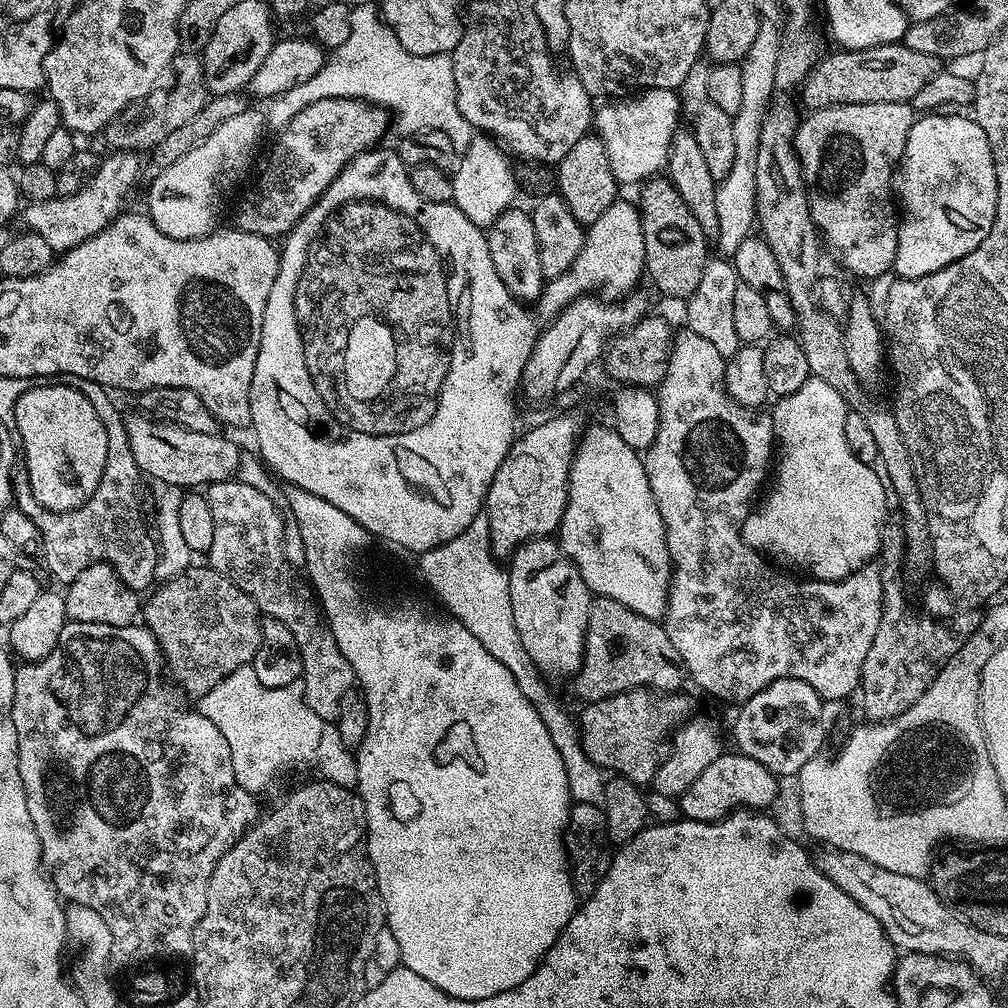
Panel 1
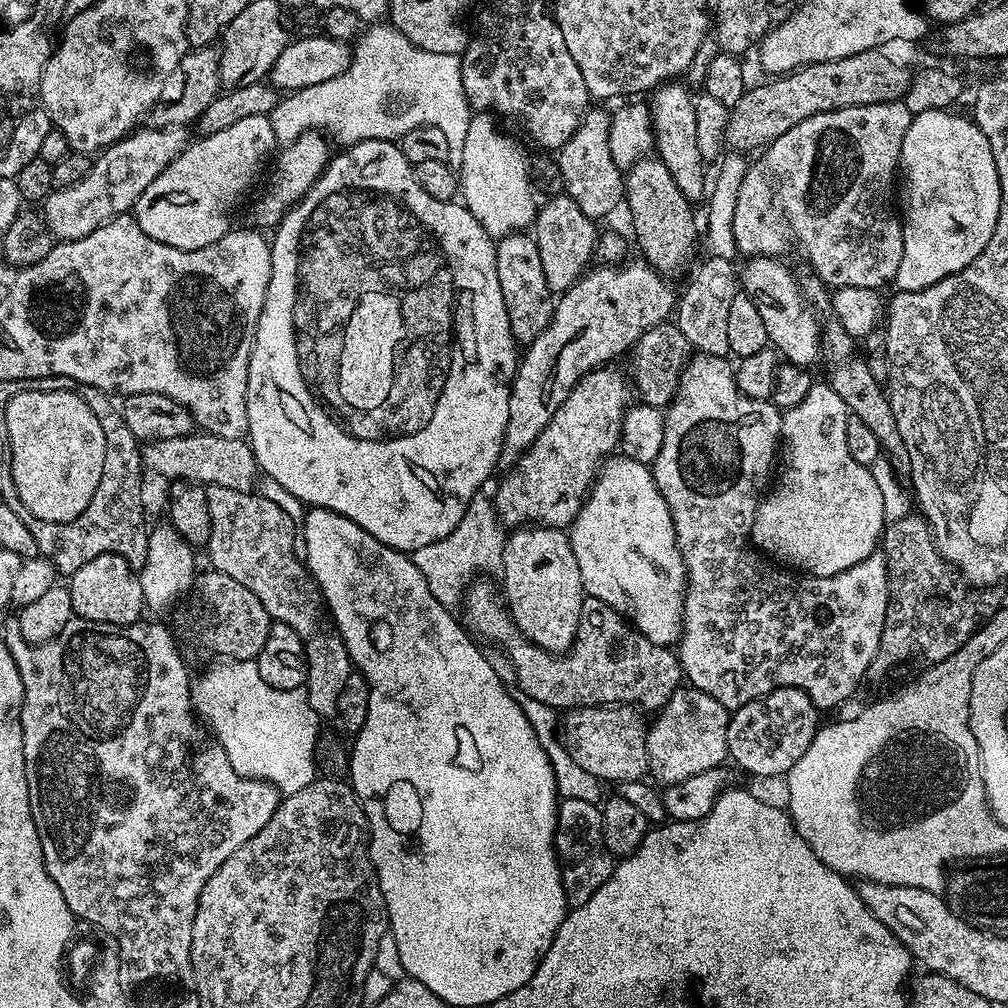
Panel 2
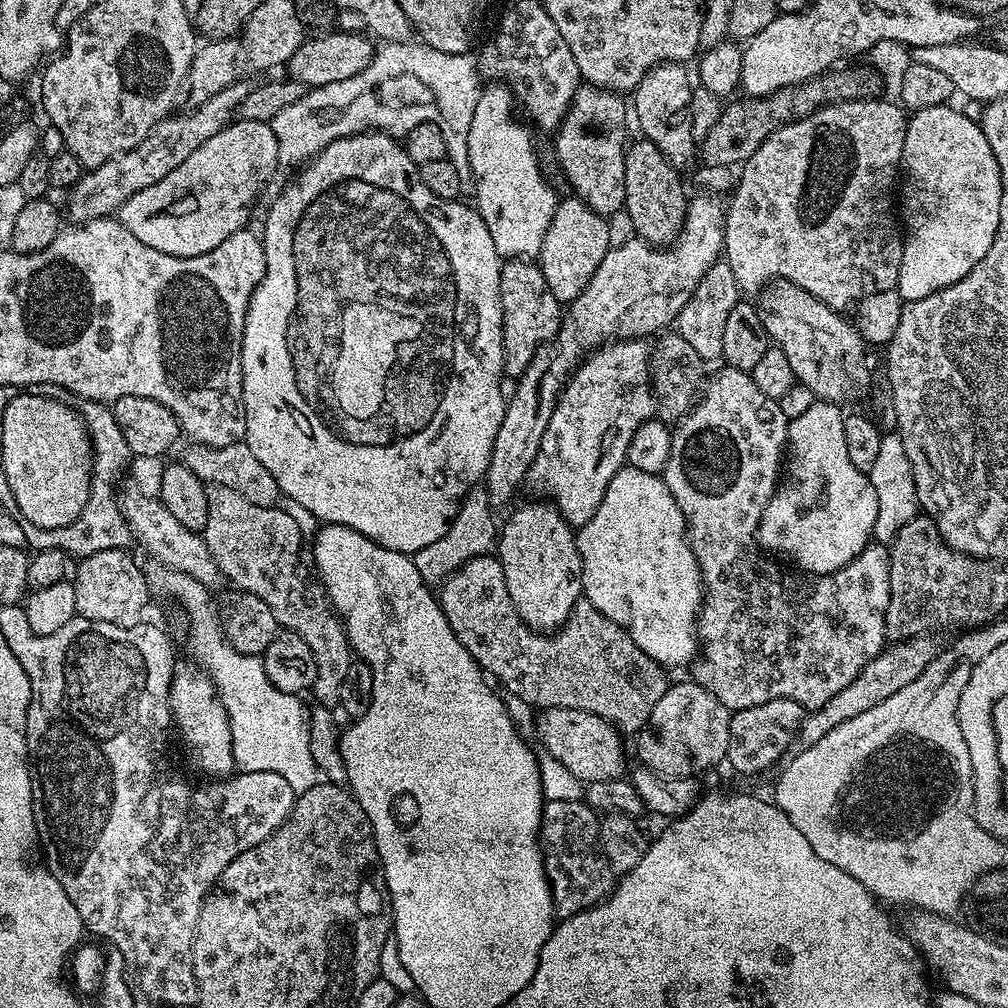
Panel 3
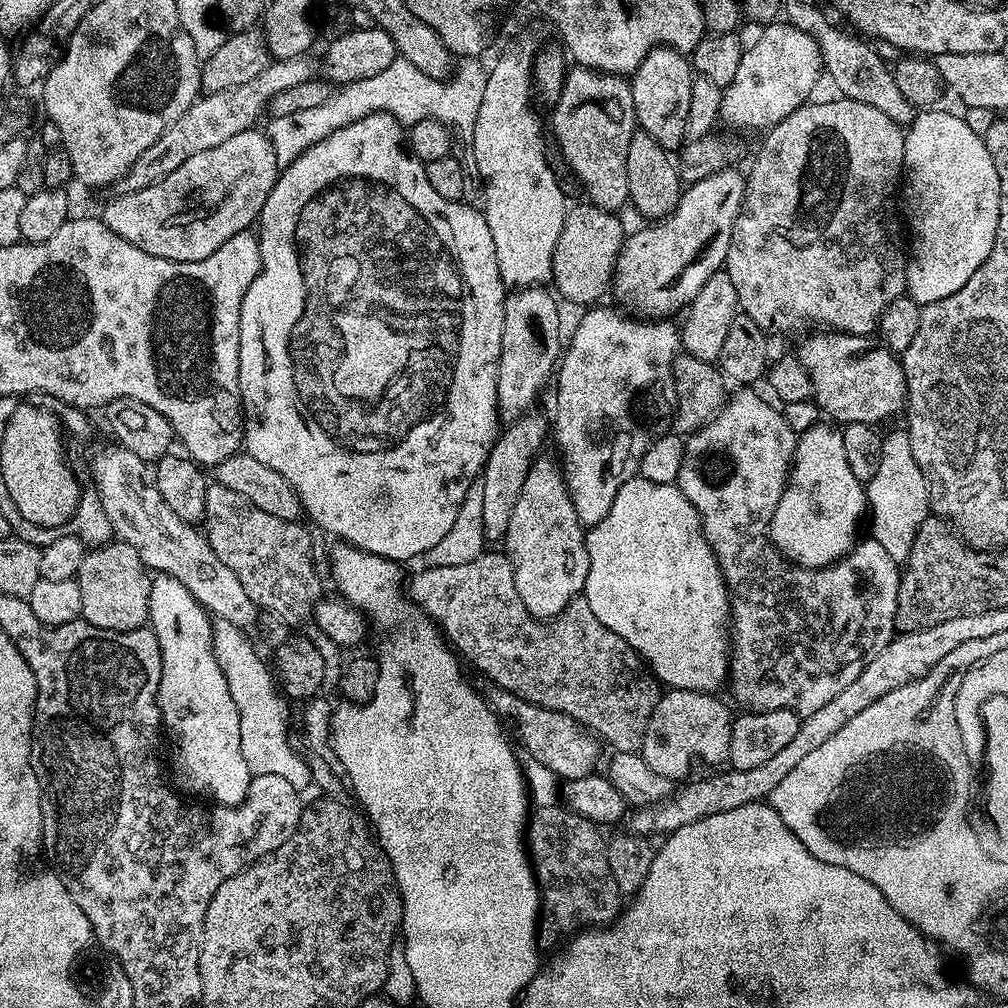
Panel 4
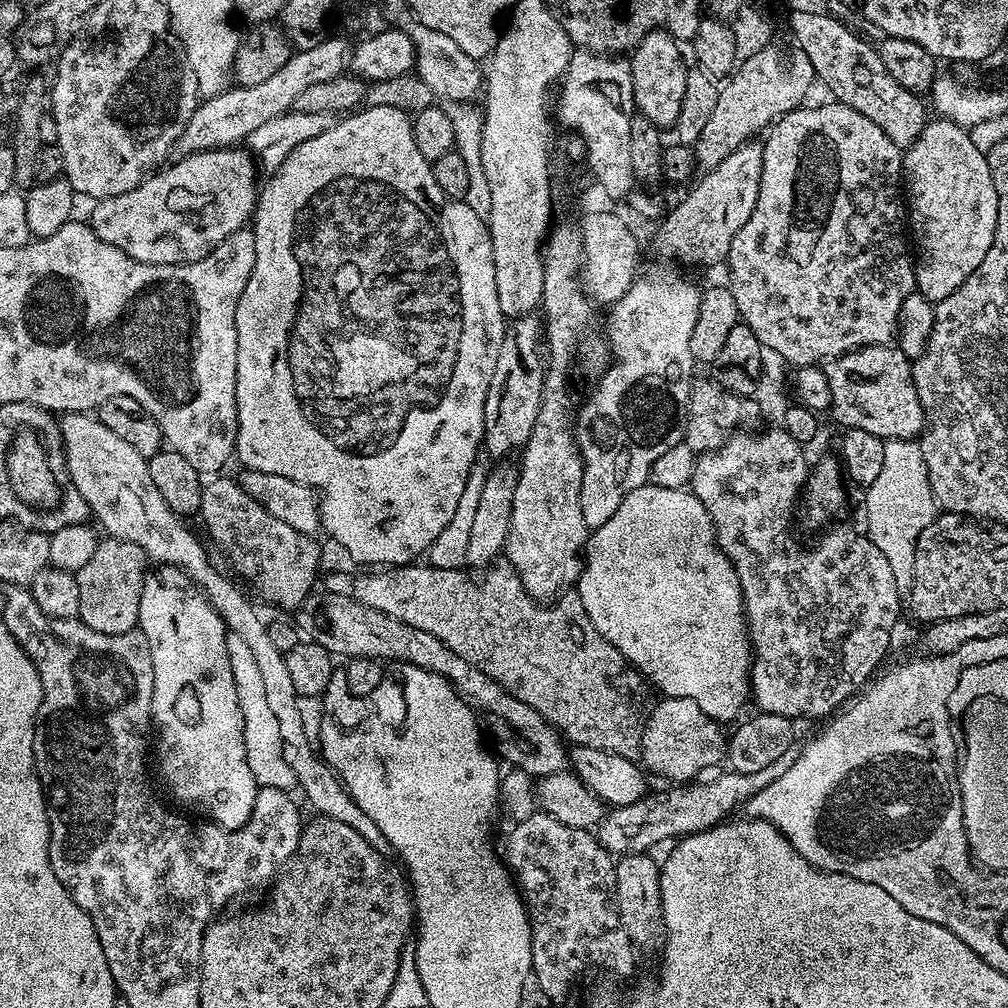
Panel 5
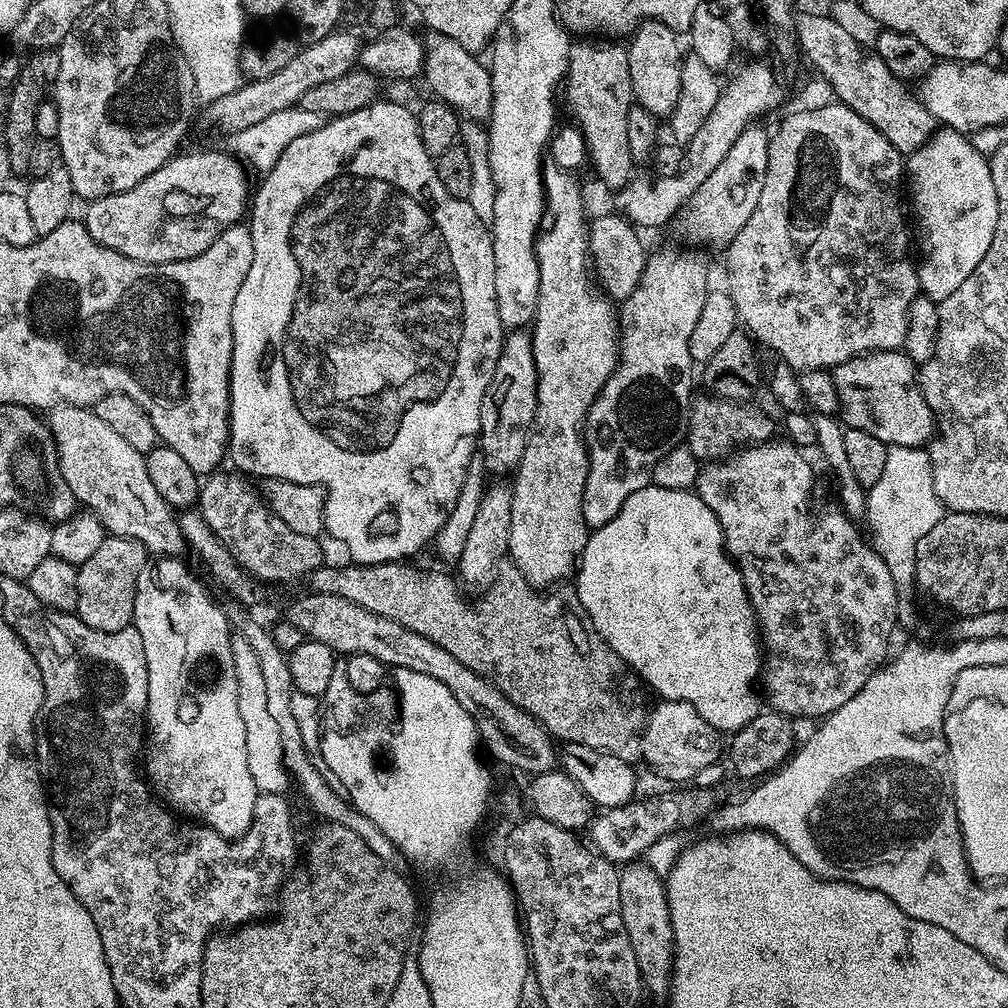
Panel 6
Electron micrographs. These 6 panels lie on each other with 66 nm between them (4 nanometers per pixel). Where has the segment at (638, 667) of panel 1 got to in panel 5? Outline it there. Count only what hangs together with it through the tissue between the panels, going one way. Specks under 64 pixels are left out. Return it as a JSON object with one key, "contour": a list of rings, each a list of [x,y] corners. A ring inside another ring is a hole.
{"contour":[[[506,558],[497,559],[491,567],[481,571],[477,575],[480,576],[477,580],[472,576],[467,576],[467,571],[464,568],[434,568],[425,566],[423,563],[421,564],[420,562],[413,562],[400,567],[384,566],[379,570],[369,571],[372,572],[369,576],[356,576],[352,580],[350,595],[355,600],[361,600],[367,608],[373,608],[382,614],[398,618],[418,630],[426,630],[430,634],[434,634],[434,638],[438,638],[438,642],[450,646],[450,650],[454,650],[454,654],[466,658],[466,662],[470,666],[482,670],[482,674],[494,678],[494,682],[498,682],[498,686],[502,686],[510,695],[518,698],[518,702],[526,702],[526,706],[538,710],[538,714],[542,714],[542,718],[546,718],[546,722],[553,724],[557,732],[564,737],[569,745],[582,748],[597,748],[603,752],[618,754],[627,760],[636,760],[639,757],[644,724],[648,720],[648,713],[650,711],[650,703],[648,704],[649,685],[646,683],[644,677],[629,664],[625,656],[609,640],[602,638],[602,634],[598,634],[598,630],[594,630],[594,626],[582,606],[582,598],[580,597],[579,591],[565,590],[549,604],[535,600],[522,586],[522,582],[518,578],[514,566]]]}

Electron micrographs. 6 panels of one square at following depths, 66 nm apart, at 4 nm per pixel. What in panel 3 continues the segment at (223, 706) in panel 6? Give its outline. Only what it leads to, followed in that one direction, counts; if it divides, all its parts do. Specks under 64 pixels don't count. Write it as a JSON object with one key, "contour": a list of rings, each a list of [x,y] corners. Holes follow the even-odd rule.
{"contour":[[[181,667],[172,678],[172,719],[175,727],[180,727],[180,736],[184,739],[184,748],[188,751],[193,766],[198,771],[205,772],[208,775],[205,777],[227,778],[233,775],[236,768],[228,715],[216,694],[211,678],[207,674],[201,674],[195,667],[192,668]]]}

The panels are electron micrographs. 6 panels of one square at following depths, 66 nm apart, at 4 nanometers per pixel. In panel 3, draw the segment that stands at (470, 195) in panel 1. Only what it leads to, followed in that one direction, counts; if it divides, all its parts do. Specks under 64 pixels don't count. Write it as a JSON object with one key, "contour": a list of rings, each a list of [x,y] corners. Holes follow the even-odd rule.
{"contour":[[[492,82],[481,91],[478,106],[474,106],[468,139],[470,170],[476,181],[474,207],[486,222],[501,258],[536,258],[550,218],[554,218],[558,192],[542,178],[534,136],[512,117],[512,104],[514,108],[511,88],[503,82]]]}

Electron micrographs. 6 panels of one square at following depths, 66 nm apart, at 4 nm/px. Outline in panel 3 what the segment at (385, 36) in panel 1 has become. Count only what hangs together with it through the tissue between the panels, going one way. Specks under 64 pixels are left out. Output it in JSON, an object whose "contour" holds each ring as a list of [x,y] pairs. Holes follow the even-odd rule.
{"contour":[[[384,42],[375,49],[372,61],[354,78],[345,78],[343,82],[330,82],[321,88],[305,91],[304,97],[294,106],[286,106],[271,120],[271,126],[278,142],[279,163],[284,168],[294,164],[311,161],[330,142],[341,140],[347,136],[356,136],[359,132],[387,132],[393,138],[407,136],[414,126],[422,122],[434,122],[443,128],[448,139],[448,159],[454,162],[460,179],[460,191],[472,194],[476,191],[476,181],[472,179],[470,170],[470,122],[474,119],[474,106],[478,106],[478,98],[482,91],[482,77],[475,59],[468,54],[440,53],[427,46],[412,48],[411,43],[391,44]]]}

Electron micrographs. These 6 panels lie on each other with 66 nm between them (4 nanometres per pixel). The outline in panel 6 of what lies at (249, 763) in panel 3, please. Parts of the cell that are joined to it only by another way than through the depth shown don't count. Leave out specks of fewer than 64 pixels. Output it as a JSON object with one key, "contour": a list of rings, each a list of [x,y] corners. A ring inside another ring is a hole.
{"contour":[[[245,636],[232,637],[234,654],[234,674],[238,674],[238,710],[242,710],[242,722],[246,725],[246,762],[250,762],[250,778],[254,778],[257,793],[269,792],[281,795],[290,784],[290,776],[285,770],[282,758],[282,738],[278,726],[266,707],[266,685],[262,679],[262,669],[258,666],[258,654]]]}

